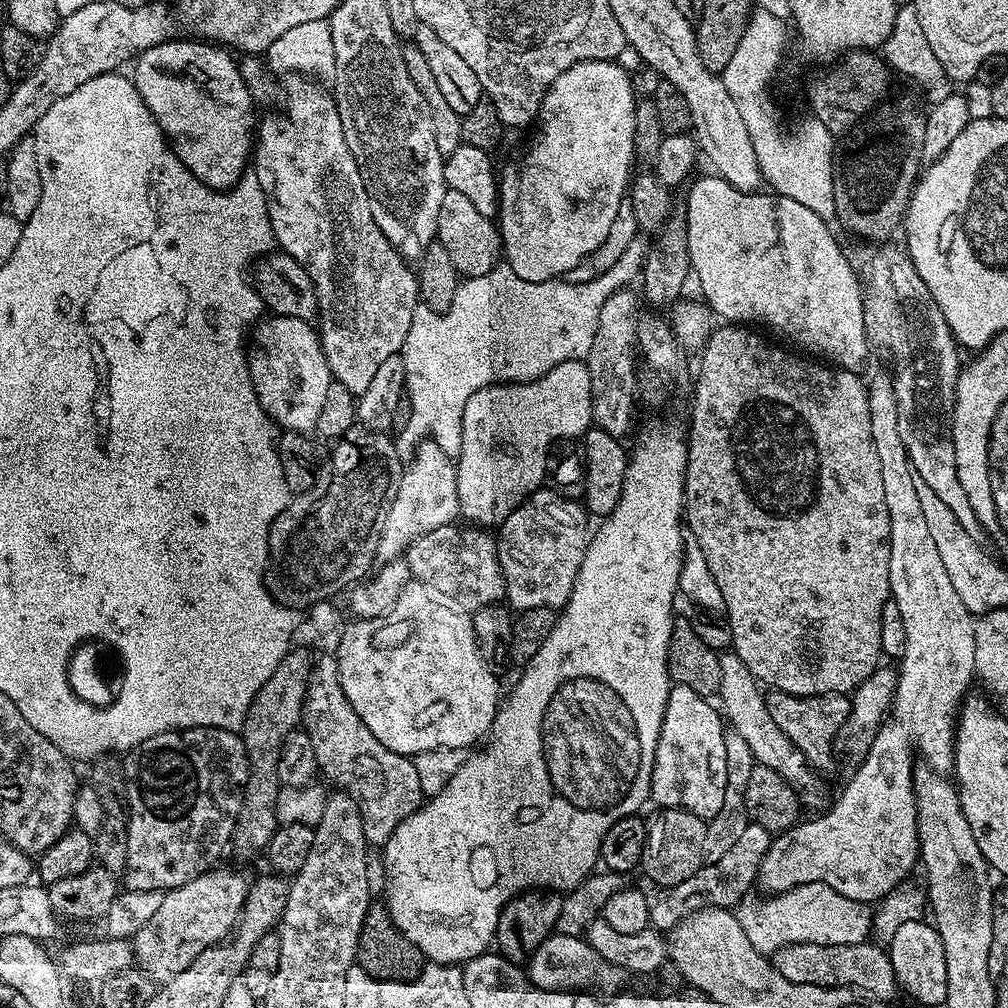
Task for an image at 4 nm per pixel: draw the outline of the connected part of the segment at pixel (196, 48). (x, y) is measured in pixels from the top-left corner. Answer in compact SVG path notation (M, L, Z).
M173 38L171 40L167 40L164 44L159 44L150 50L140 53L138 59L135 61L135 64L137 64L134 83L138 90L138 94L142 98L142 102L146 102L146 106L150 110L150 114L156 119L158 126L163 130L164 139L168 141L173 154L175 154L176 157L185 164L185 166L187 166L190 170L190 174L197 176L206 186L227 190L239 182L241 176L244 175L246 169L249 167L250 157L254 152L254 129L258 124L258 115L256 116L255 112L257 109L254 107L251 92L247 88L246 82L243 81L239 63L237 63L235 59L232 61L230 56L232 54L229 51L226 51L223 47L217 46L215 43L201 42L196 38L188 39L192 40L179 40L179 38Z

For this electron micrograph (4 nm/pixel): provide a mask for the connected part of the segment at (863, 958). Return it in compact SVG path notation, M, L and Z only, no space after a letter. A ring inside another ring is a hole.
M879 943L863 944L788 944L771 953L771 962L790 982L813 984L823 988L855 988L856 991L871 994L875 1000L891 1002L898 996L898 985L894 966L887 951Z

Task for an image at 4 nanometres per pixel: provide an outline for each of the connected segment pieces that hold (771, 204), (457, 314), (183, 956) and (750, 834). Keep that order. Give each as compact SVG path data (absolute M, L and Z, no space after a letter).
M718 174L711 175L697 175L691 181L688 209L682 212L688 227L691 271L694 280L700 283L699 295L703 303L719 319L721 316L721 321L735 322L740 326L765 324L778 335L785 336L789 345L797 344L792 346L813 352L808 354L829 365L859 373L870 353L864 333L864 291L857 269L856 272L852 269L847 254L828 229L829 221L802 206L802 202L794 202L794 198L739 192Z
M636 234L621 250L620 257L601 276L585 284L571 284L568 278L526 282L526 278L518 278L512 268L497 266L490 269L487 276L461 279L448 312L435 312L430 306L417 303L416 309L412 311L406 342L398 353L404 364L406 403L412 408L408 415L408 425L398 432L399 447L408 450L421 440L429 439L447 456L459 457L462 450L462 410L466 410L470 394L492 384L528 384L531 380L545 376L562 362L587 361L590 346L594 342L594 330L598 330L598 314L602 314L606 298L610 298L610 294L619 288L629 287L633 283L631 280L641 275L650 247L649 241L643 239L647 240L643 235Z
M213 867L182 886L167 889L162 898L161 908L150 917L150 922L146 922L146 926L142 926L142 930L138 930L138 934L132 937L130 943L135 963L153 981L169 980L174 974L186 970L186 966L190 966L190 962L194 962L194 958L198 958L202 950L219 944L221 940L227 940L232 935L248 897L250 880L240 872L231 872L228 868L220 867Z
M750 822L746 830L742 830L742 838L738 838L738 842L734 842L734 846L730 846L730 850L726 850L726 854L722 854L718 862L705 864L693 876L686 878L686 882L678 882L678 886L657 887L649 891L651 927L656 930L670 930L675 924L682 923L685 918L693 916L701 908L731 909L739 905L747 897L744 895L747 894L748 887L757 883L760 863L773 839L773 833Z

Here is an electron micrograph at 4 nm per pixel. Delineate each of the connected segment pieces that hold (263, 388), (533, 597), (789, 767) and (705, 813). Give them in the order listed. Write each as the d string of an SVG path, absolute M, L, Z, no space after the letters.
M275 314L267 318L261 319L251 329L250 343L246 348L254 394L258 394L258 402L262 402L262 410L271 418L273 425L286 432L315 433L318 418L322 414L322 406L326 402L326 393L334 382L332 371L326 362L326 354L320 345L320 333L309 321L302 318Z
M541 486L537 488L536 491L528 497L528 499L523 500L520 505L505 518L503 524L499 525L498 535L495 537L496 553L498 554L498 562L502 566L502 574L504 575L504 595L507 603L511 605L513 609L519 610L520 612L525 612L531 608L550 608L553 610L563 609L564 603L570 598L572 587L578 578L578 570L582 566L582 558L588 549L588 542L590 539L590 528L588 532L588 520L590 521L589 513L586 511L580 500L568 500L566 497L560 495L560 493L552 491L551 487Z
M731 650L721 651L719 657L722 666L722 682L718 701L720 700L719 707L722 709L723 719L730 725L731 731L742 734L742 738L746 738L756 763L770 766L770 770L782 774L782 778L786 778L788 785L805 801L822 795L824 788L820 785L819 778L815 776L817 773L813 765L809 764L808 759L796 749L794 742L790 742L790 738L786 738L786 734L778 730L774 718L770 718L765 693L758 681L750 674L746 662L742 662L742 658L738 658L738 654Z
M673 684L666 702L666 714L662 718L662 730L658 734L651 795L660 808L690 810L690 814L698 814L705 822L722 810L722 798L726 798L726 724L721 713L708 704L711 703L705 697L694 694L690 686Z

